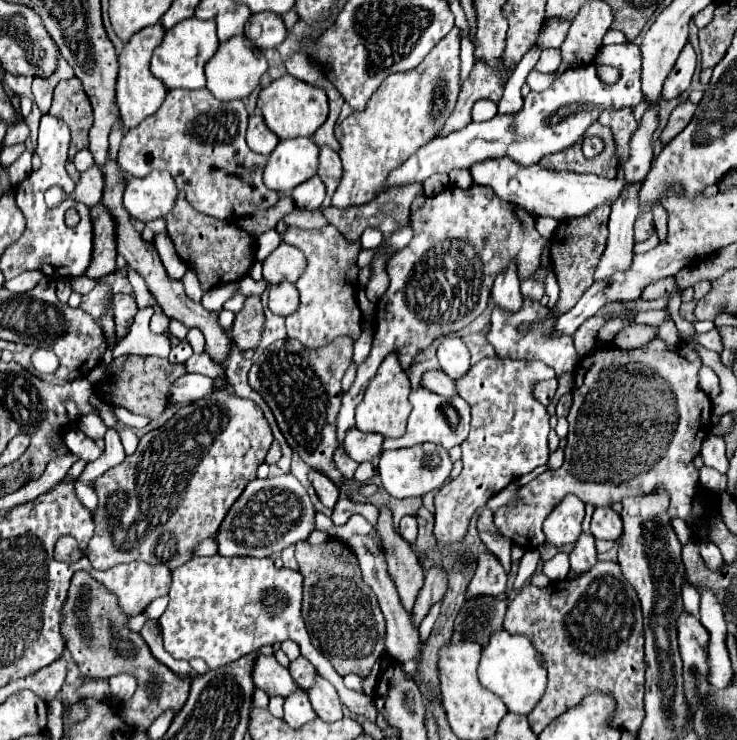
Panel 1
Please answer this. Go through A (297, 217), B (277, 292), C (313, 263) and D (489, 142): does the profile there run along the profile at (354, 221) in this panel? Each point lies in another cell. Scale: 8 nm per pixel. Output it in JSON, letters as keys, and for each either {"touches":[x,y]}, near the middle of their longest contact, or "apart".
{"A":{"touches":[325,217]},"B":"apart","C":{"touches":[343,235]},"D":{"touches":[403,185]}}

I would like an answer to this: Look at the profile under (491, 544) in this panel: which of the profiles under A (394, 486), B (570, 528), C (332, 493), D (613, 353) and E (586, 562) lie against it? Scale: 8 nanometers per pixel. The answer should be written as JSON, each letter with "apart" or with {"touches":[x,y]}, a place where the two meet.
{"A":"apart","B":"apart","C":"apart","D":{"touches":[507,538]},"E":"apart"}

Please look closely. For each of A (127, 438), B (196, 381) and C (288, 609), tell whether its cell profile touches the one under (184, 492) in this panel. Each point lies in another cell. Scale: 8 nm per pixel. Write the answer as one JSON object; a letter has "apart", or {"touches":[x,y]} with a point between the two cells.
{"A":{"touches":[134,450]},"B":{"touches":[202,397]},"C":{"touches":[181,565]}}

